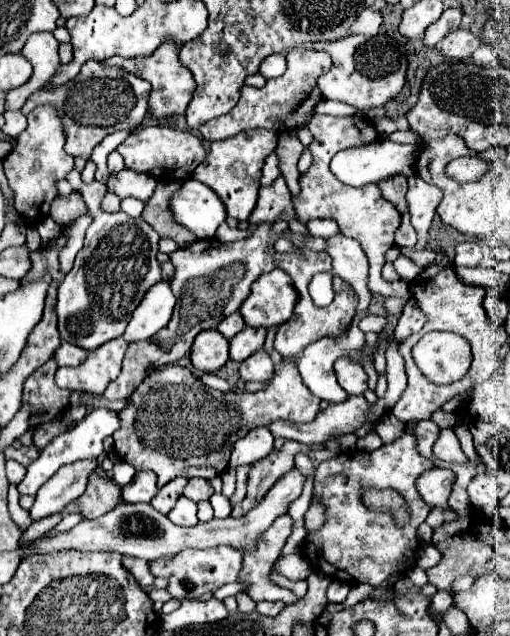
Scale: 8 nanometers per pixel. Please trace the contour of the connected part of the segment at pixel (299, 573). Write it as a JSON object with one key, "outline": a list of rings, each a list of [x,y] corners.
{"outline":[[[294,553],[288,557],[282,557],[276,561],[276,569],[290,581],[300,581],[306,579],[312,569],[310,569],[310,561],[306,561],[304,553]]]}

